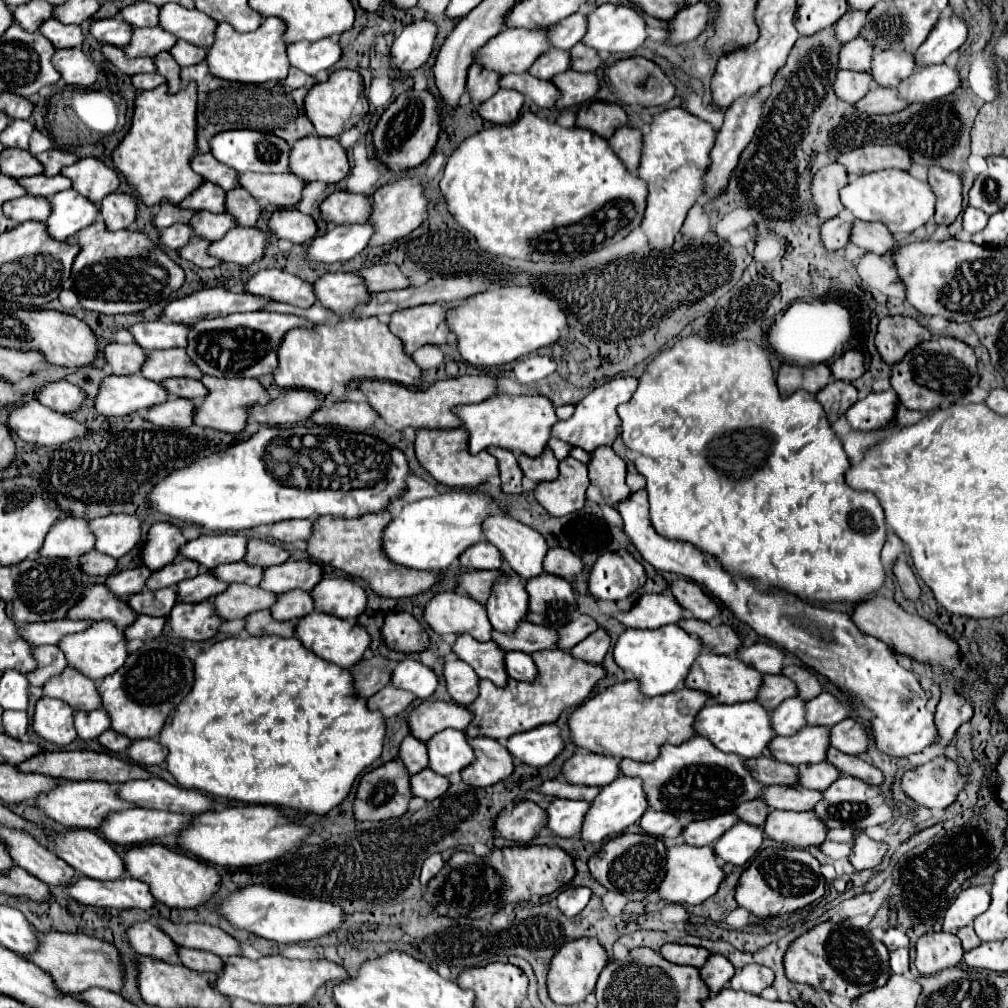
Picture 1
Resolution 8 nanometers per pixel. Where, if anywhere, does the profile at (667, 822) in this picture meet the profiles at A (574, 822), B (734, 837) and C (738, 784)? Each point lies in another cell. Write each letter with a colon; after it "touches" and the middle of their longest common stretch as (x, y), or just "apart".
A: apart
B: apart
C: touches (669, 813)

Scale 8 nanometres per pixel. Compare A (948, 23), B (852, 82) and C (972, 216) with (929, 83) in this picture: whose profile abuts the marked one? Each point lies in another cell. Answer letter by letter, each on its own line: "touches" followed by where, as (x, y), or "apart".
A: touches (929, 65)
B: apart
C: apart

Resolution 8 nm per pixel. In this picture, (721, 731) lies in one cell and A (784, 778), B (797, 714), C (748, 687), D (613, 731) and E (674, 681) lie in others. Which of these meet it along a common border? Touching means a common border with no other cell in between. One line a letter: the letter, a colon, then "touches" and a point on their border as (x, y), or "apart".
A: touches (754, 757)
B: touches (771, 724)
C: touches (731, 703)
D: touches (695, 717)
E: apart

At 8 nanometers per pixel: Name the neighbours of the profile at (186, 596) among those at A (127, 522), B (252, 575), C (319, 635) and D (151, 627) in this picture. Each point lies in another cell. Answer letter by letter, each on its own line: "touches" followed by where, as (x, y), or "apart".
A: apart
B: touches (218, 579)
C: apart
D: apart

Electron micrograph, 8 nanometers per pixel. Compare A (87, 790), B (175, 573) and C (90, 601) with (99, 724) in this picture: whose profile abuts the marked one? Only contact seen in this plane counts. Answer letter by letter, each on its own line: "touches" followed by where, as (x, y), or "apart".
A: apart
B: apart
C: apart

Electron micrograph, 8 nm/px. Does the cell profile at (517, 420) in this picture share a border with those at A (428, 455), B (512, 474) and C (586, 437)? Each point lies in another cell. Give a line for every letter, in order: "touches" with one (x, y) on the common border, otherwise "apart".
A: touches (466, 442)
B: touches (503, 449)
C: touches (552, 427)

